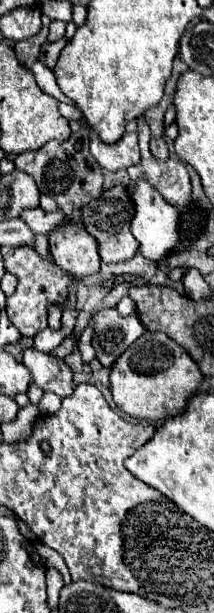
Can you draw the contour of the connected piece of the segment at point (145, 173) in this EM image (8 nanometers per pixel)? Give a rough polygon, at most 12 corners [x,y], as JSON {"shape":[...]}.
{"shape":[[138,117],[142,159],[130,179],[148,179],[164,199],[184,209],[190,177],[182,161],[152,159],[150,127]]}

